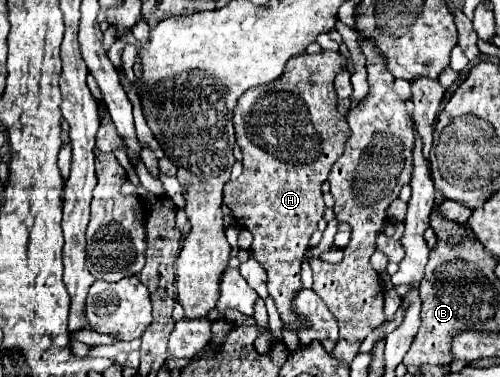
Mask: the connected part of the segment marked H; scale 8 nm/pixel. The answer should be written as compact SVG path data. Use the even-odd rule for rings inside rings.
M328 50L314 56L294 56L294 60L286 64L286 72L278 80L262 84L258 88L250 88L250 92L246 92L238 100L232 116L236 142L244 154L244 172L238 176L238 180L230 180L224 186L224 204L232 210L236 222L252 232L252 252L268 274L268 294L278 308L284 328L296 332L302 328L302 322L292 308L292 300L302 290L300 266L308 248L308 240L318 228L318 222L322 220L326 210L322 200L322 184L328 180L332 164L342 156L344 144L350 138L350 126L346 122L346 116L342 116L336 108L338 96L334 90L334 78L344 70L346 64L348 62L340 52Z

